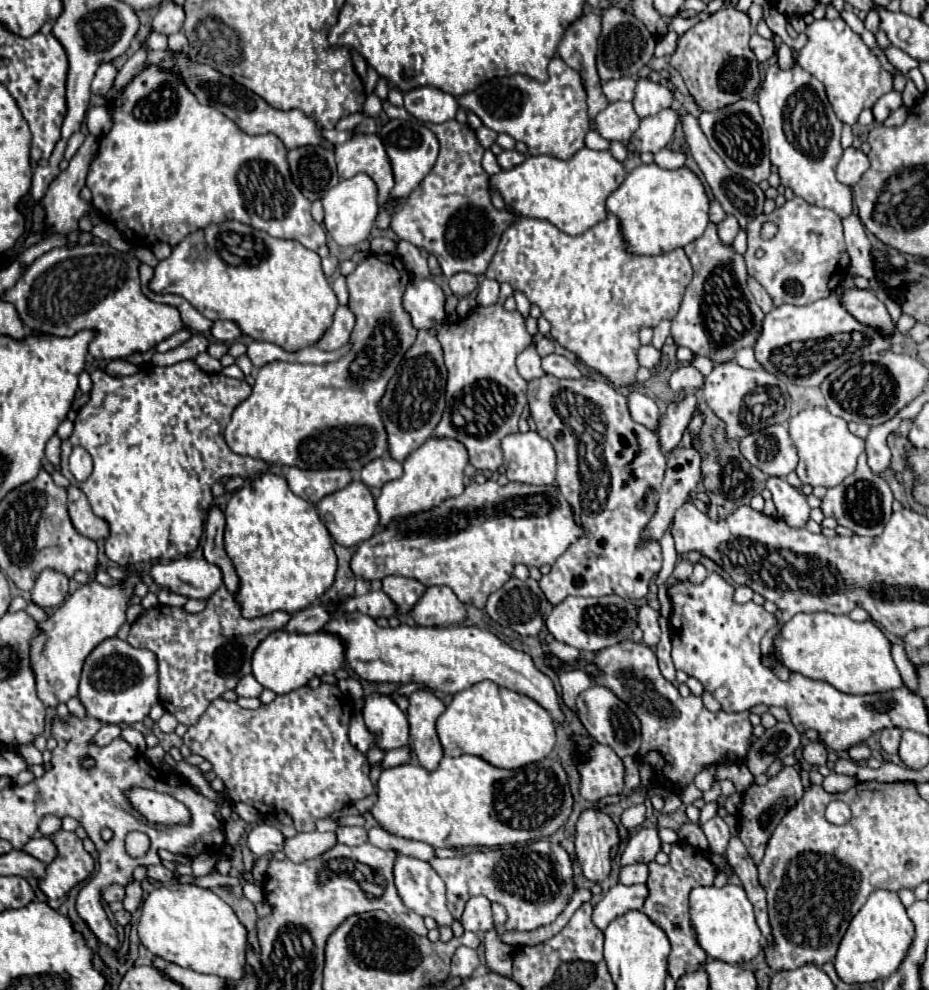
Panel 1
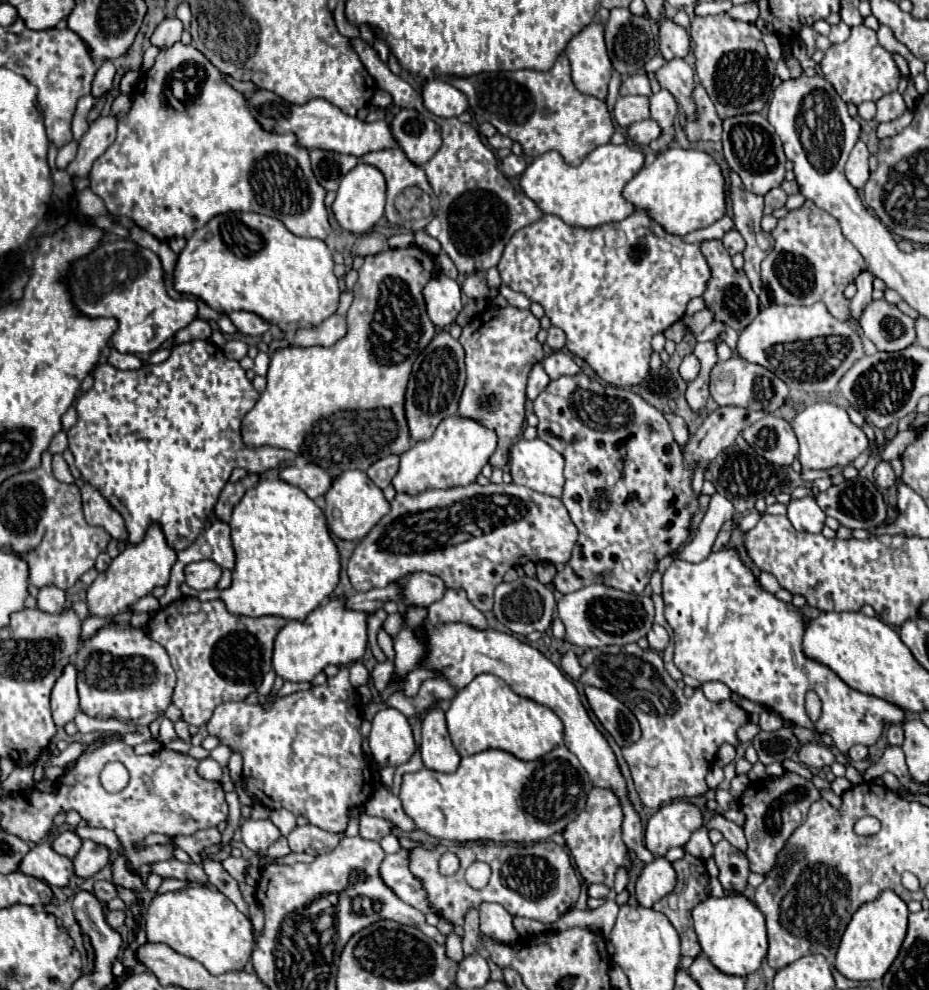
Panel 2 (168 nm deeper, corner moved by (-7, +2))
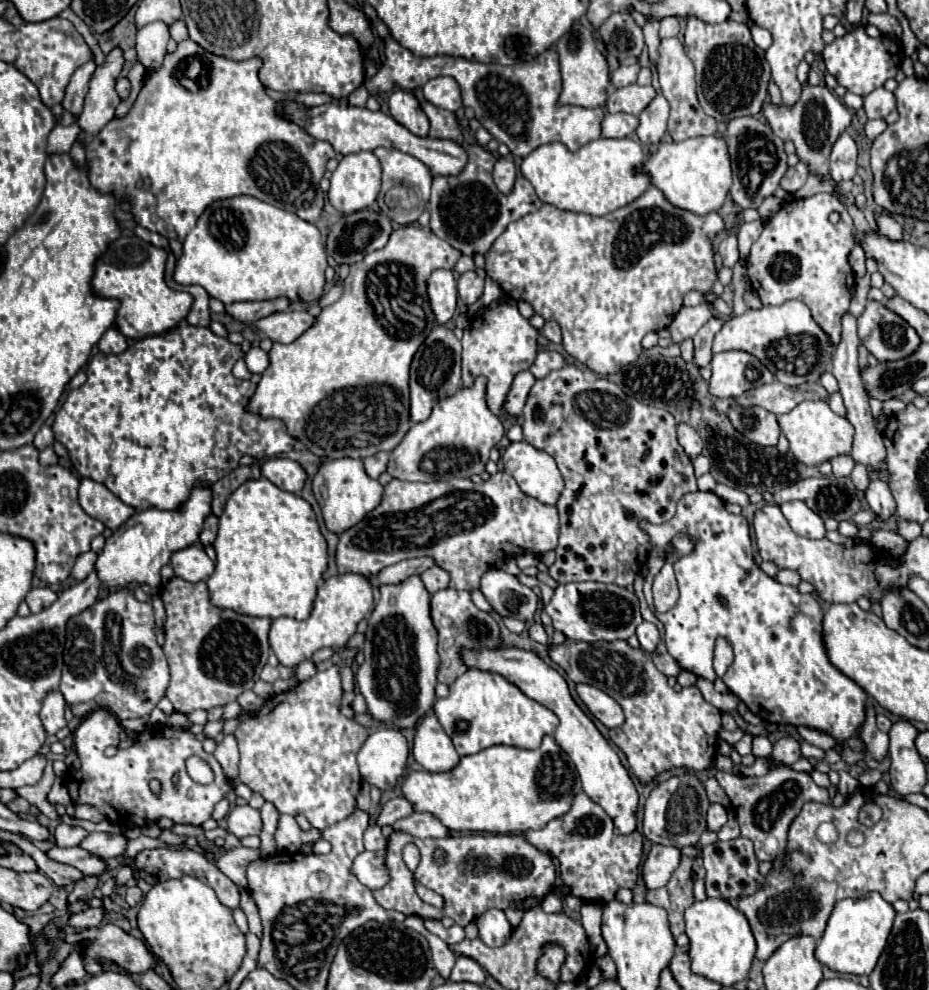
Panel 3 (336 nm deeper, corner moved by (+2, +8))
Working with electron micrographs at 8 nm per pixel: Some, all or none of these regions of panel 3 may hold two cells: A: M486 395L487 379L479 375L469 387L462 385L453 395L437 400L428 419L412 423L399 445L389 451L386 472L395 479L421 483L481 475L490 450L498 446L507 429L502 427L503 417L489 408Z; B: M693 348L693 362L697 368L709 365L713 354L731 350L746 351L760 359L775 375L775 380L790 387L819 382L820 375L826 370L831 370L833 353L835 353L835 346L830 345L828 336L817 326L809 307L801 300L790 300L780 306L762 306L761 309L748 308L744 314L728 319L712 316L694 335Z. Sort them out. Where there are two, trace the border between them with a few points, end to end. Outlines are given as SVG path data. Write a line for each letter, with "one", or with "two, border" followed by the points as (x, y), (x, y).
A: one
B: two, border (727, 319), (713, 337), (710, 350), (713, 353)

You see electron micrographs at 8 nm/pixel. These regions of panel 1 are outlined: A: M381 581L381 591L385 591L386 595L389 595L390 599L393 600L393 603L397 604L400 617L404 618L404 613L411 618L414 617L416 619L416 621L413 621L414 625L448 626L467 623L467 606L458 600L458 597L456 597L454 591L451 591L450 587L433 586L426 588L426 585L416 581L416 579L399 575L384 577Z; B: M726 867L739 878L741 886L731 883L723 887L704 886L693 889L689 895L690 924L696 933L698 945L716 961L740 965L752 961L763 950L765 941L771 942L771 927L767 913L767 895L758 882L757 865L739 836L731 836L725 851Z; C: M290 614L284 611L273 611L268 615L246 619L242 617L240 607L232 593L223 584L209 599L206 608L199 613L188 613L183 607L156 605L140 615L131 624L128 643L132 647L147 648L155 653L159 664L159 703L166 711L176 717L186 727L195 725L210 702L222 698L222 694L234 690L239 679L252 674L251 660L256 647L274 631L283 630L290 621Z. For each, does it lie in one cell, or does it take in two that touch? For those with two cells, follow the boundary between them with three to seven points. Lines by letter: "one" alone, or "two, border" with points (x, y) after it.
A: two, border (427, 588), (412, 607), (410, 615)
B: two, border (741, 885), (752, 906), (758, 930), (766, 940)
C: one

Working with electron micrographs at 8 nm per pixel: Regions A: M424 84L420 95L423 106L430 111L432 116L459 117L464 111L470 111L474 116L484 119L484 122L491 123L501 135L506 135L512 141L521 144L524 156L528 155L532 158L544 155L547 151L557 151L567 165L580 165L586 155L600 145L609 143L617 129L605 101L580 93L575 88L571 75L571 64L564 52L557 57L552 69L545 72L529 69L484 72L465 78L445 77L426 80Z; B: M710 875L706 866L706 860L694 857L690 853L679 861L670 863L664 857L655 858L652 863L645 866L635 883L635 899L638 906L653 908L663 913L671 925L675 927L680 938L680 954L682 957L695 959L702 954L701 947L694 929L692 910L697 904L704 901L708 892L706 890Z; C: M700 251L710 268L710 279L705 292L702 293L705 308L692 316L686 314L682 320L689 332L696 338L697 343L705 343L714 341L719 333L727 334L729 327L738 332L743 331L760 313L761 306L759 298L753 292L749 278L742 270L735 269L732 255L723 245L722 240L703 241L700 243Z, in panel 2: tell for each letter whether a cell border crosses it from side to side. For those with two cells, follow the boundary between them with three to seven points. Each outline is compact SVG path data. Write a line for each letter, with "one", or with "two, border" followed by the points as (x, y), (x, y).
A: two, border (443, 79), (453, 84), (464, 94), (469, 110)
B: two, border (672, 863), (675, 883), (672, 889), (652, 907)
C: two, border (705, 308), (716, 320), (729, 326)

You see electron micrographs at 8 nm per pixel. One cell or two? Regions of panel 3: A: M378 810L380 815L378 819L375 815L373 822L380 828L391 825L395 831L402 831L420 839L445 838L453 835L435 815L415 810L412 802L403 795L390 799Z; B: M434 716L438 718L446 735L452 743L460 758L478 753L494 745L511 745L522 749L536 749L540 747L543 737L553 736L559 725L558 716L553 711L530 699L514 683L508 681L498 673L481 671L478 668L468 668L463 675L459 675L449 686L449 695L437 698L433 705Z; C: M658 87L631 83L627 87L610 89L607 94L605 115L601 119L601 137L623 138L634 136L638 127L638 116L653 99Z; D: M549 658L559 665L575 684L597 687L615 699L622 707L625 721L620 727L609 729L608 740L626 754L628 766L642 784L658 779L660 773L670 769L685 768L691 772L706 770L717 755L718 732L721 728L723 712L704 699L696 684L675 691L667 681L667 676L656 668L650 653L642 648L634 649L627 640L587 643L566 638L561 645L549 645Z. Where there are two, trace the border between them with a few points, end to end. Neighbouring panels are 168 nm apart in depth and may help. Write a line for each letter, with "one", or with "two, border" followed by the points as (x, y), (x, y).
A: two, border (415, 810), (412, 814), (399, 818), (392, 825)
B: one
C: two, border (605, 112), (622, 111), (630, 112), (637, 116)
D: one

